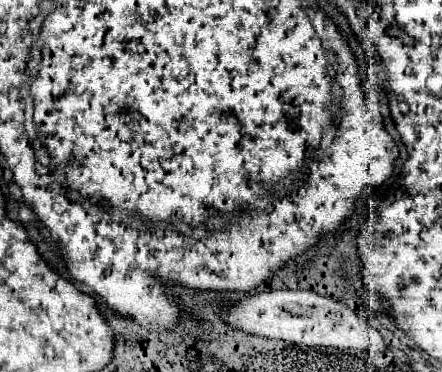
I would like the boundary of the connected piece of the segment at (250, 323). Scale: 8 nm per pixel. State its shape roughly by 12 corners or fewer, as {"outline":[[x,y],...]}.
{"outline":[[266,291],[230,325],[308,347],[386,351],[348,305],[314,291]]}

